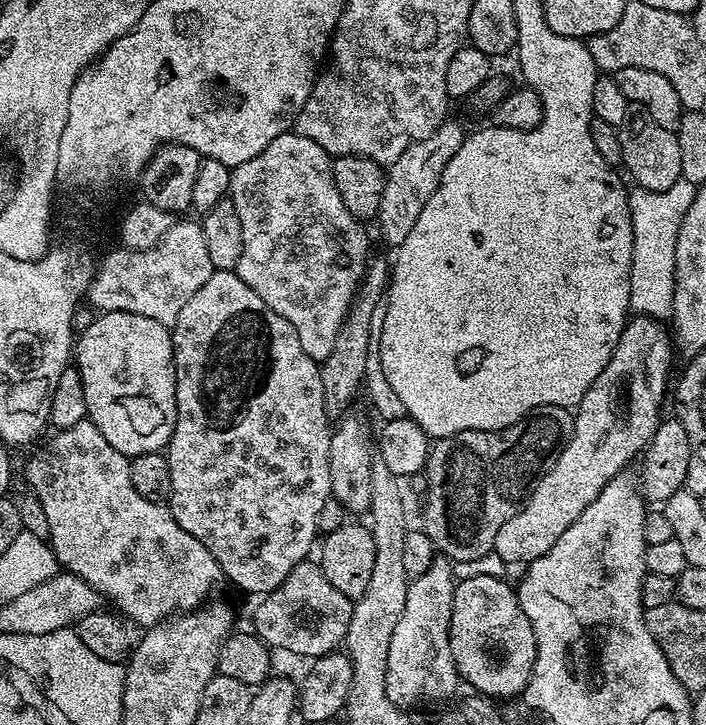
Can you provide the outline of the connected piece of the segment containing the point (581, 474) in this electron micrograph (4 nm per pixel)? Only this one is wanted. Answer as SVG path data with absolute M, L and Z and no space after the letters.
M636 316L629 319L628 323L624 325L624 332L618 338L618 346L614 346L614 354L610 354L610 362L604 367L602 374L598 374L598 378L594 378L594 386L590 386L590 390L586 390L582 402L575 409L572 437L570 438L570 442L566 442L566 450L562 450L562 454L558 454L554 466L550 466L548 473L532 489L530 499L521 507L520 512L514 514L514 518L510 518L510 522L506 522L506 526L502 526L502 530L498 530L498 538L494 538L494 542L492 543L493 549L504 559L505 565L512 566L512 564L520 564L519 566L527 566L547 554L550 546L554 546L554 542L558 542L558 538L562 538L562 534L566 534L566 530L582 514L582 510L586 510L586 506L590 506L590 502L594 502L594 498L598 498L598 494L602 494L606 482L610 482L610 478L614 478L620 472L625 471L631 465L628 463L636 455L637 459L647 449L648 443L652 441L652 435L655 434L656 427L660 425L662 419L660 407L664 404L664 391L668 388L668 371L672 368L672 352L674 353L674 340L670 335L669 329L661 326L652 317Z

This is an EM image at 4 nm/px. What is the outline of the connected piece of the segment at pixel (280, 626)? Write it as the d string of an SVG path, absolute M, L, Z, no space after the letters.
M309 558L298 562L294 570L273 592L267 593L256 608L252 620L256 623L255 635L259 636L269 649L281 648L296 656L315 658L341 647L348 633L352 617L353 600L339 592L322 574L319 563Z

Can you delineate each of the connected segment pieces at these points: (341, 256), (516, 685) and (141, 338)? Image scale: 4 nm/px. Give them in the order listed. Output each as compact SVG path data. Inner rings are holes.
M289 130L276 136L262 154L233 168L230 178L230 199L242 222L242 258L234 270L274 314L282 314L294 326L302 350L318 362L323 362L334 350L334 338L338 338L338 330L360 289L370 259L365 225L342 206L334 186L332 161L333 157L318 142L310 142L301 132Z
M471 576L460 580L454 590L450 614L450 654L454 654L456 673L465 685L472 687L469 689L497 701L523 693L536 657L530 618L526 618L518 602L515 587L506 581L499 576Z
M102 312L95 318L97 320L92 320L85 326L81 336L79 333L74 344L74 367L80 371L82 386L86 390L87 419L92 420L94 426L98 426L98 430L102 430L102 438L106 438L106 442L110 442L114 450L118 450L129 458L138 454L150 454L167 449L176 425L176 363L172 353L172 333L169 325L159 324L154 322L154 318L142 318L142 314L130 314L129 312Z

